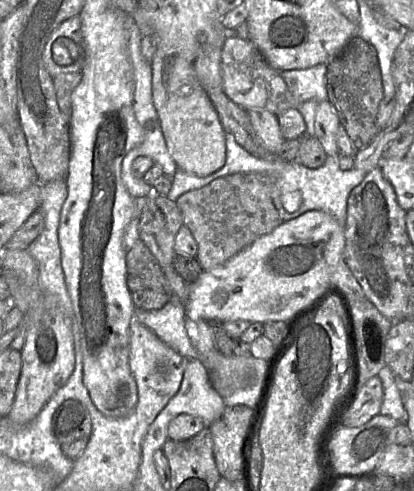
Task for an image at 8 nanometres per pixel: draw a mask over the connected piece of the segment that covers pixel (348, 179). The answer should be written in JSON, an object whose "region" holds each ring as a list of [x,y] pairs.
{"region":[[[225,129],[224,132],[225,161],[223,165],[216,171],[201,177],[188,174],[177,168],[173,177],[172,188],[168,194],[171,200],[177,202],[184,193],[200,189],[219,177],[235,173],[275,174],[271,195],[283,221],[294,219],[307,211],[322,210],[335,217],[340,223],[345,224],[349,194],[362,181],[367,174],[366,171],[355,168],[342,170],[339,166],[339,155],[328,155],[325,163],[318,168],[309,168],[296,160],[288,161],[283,158],[264,160],[250,154],[236,141],[232,133],[227,132]]]}

